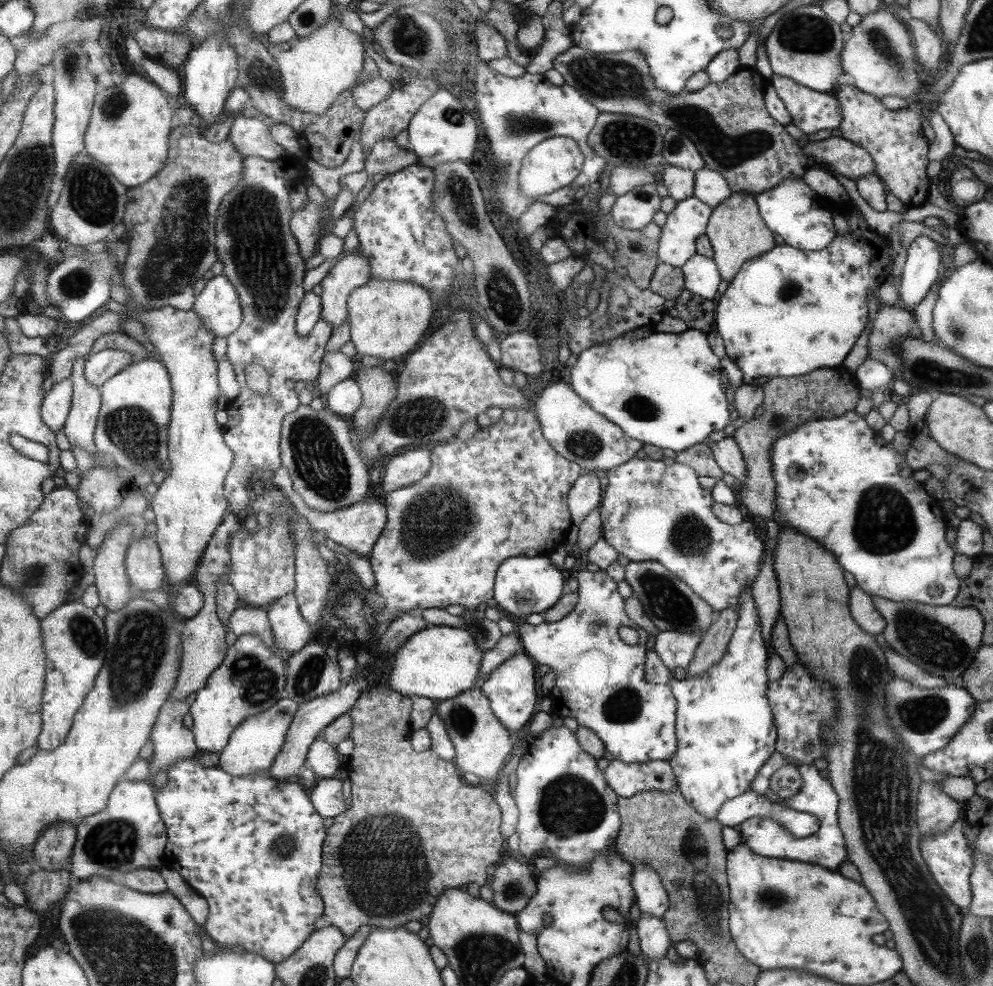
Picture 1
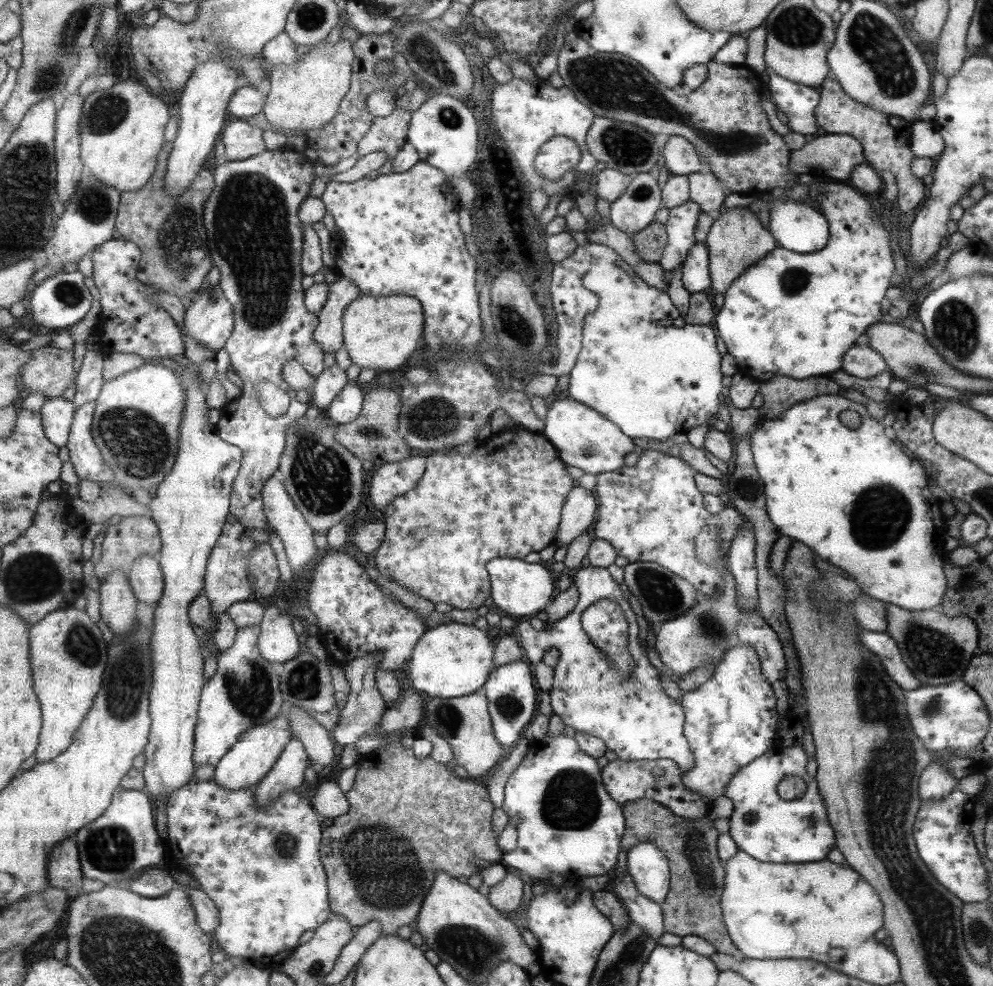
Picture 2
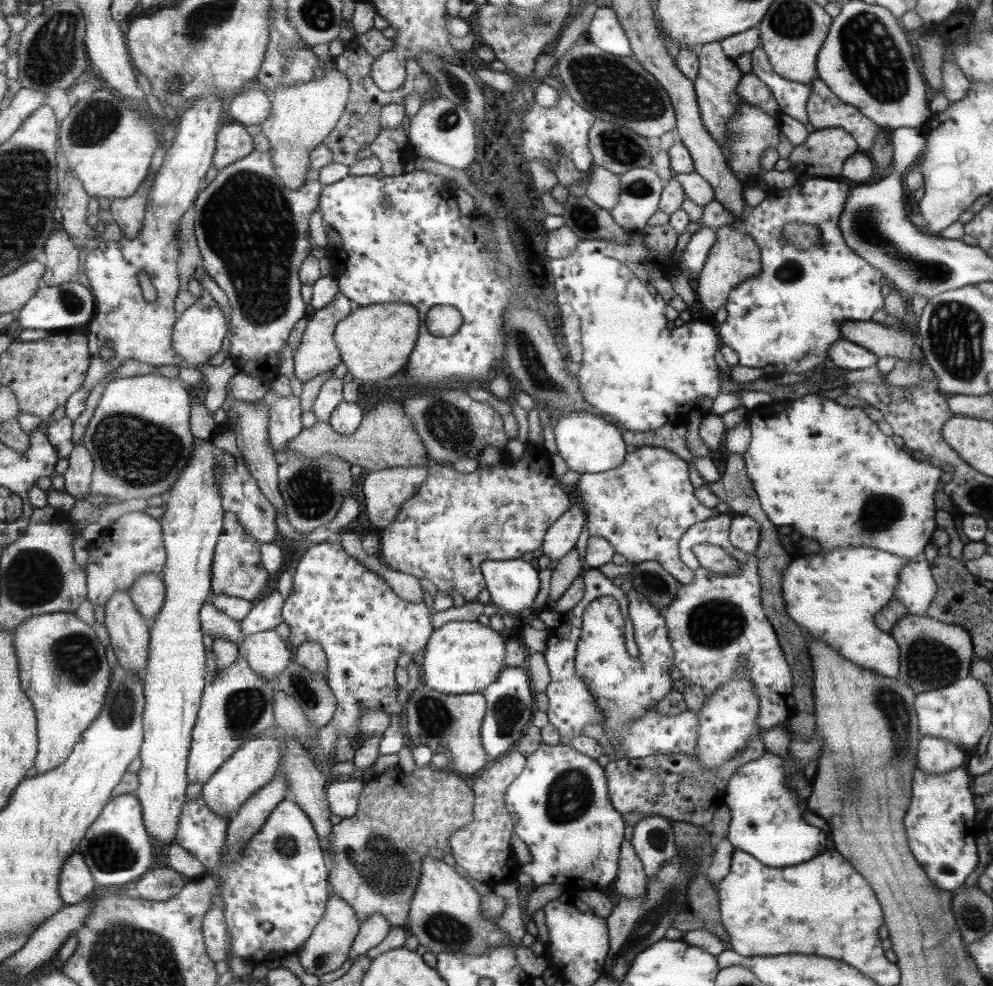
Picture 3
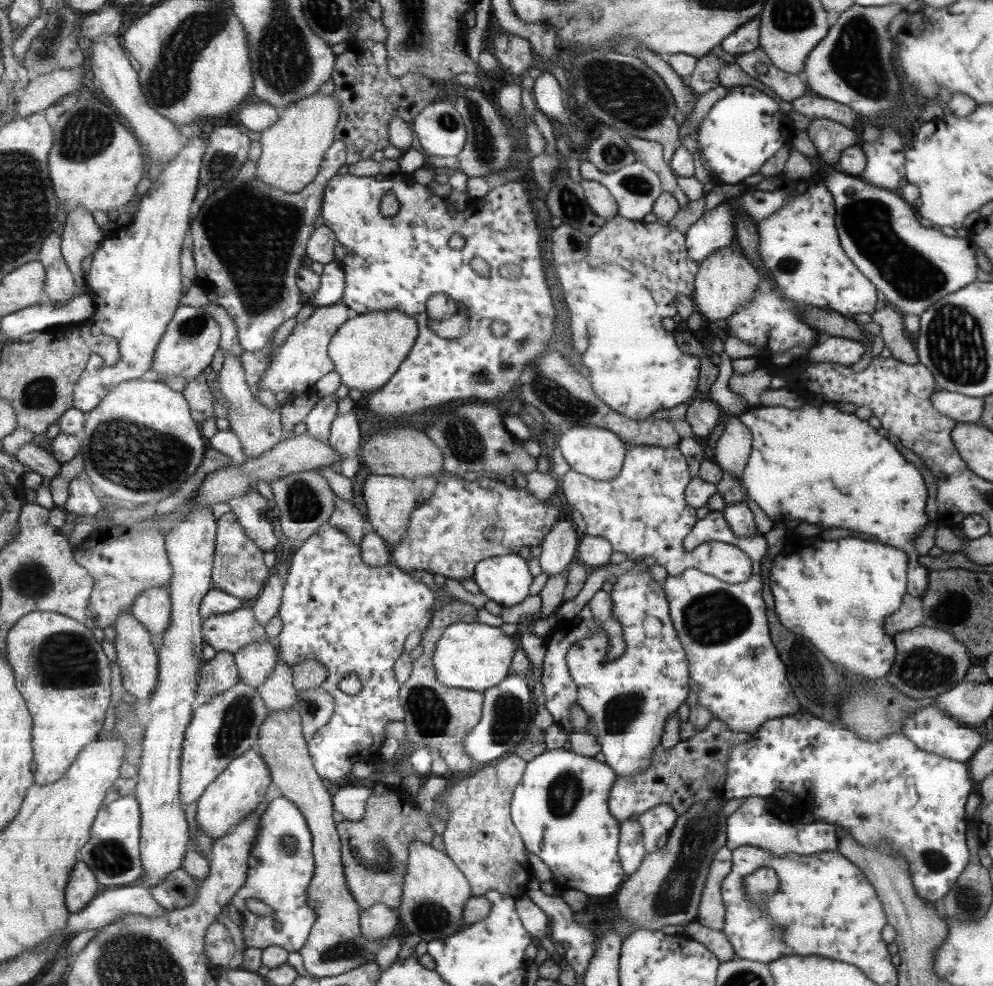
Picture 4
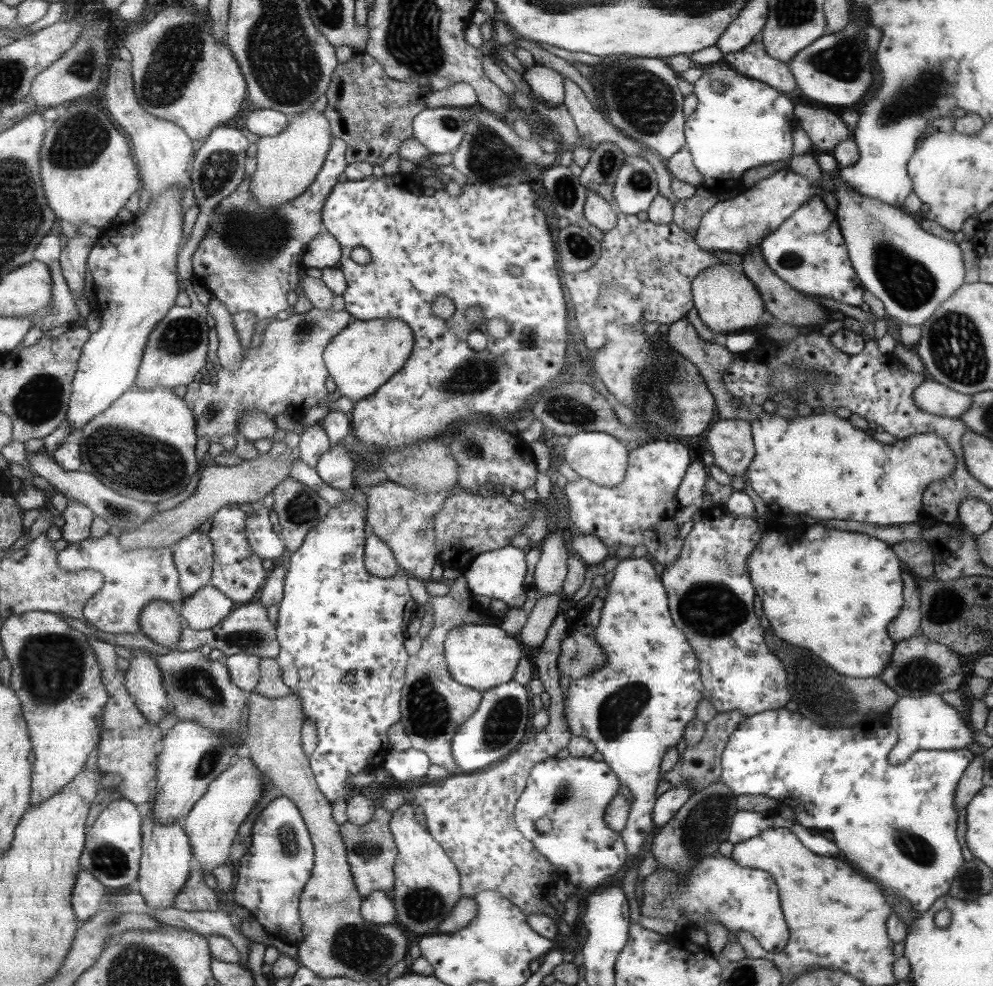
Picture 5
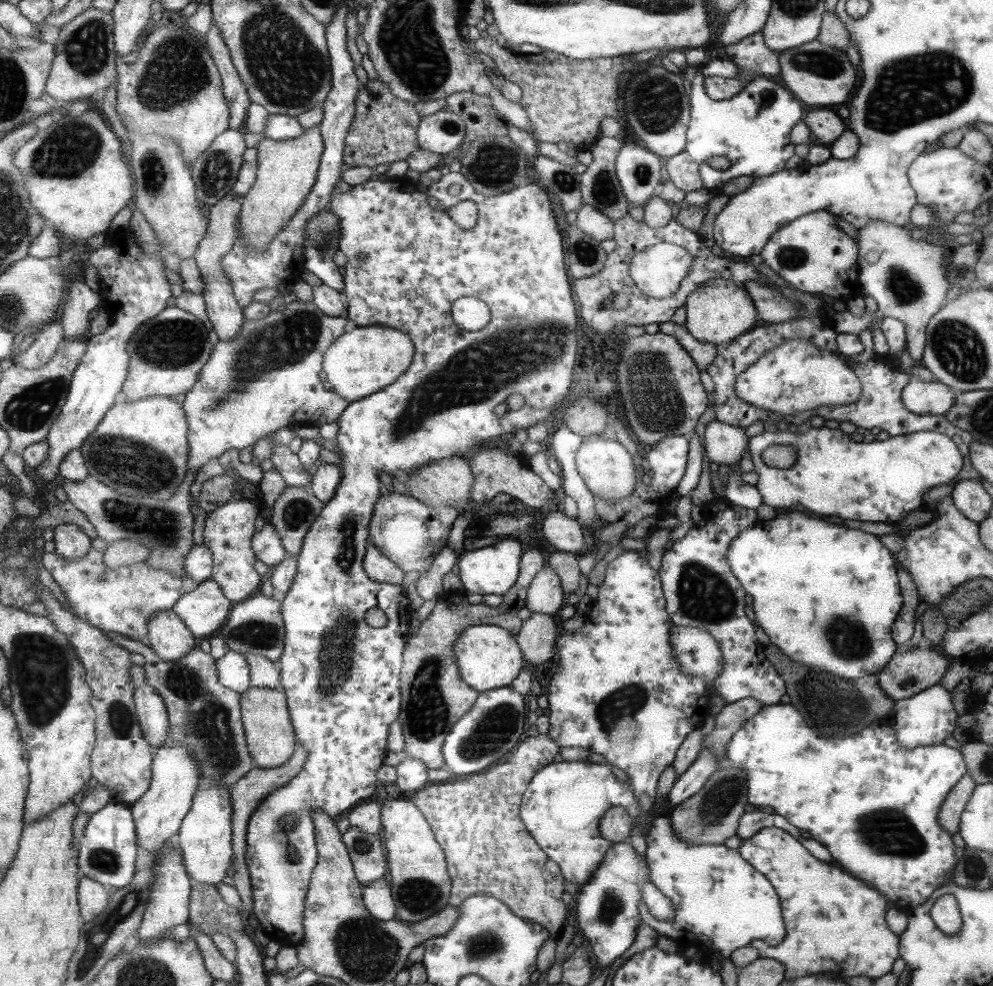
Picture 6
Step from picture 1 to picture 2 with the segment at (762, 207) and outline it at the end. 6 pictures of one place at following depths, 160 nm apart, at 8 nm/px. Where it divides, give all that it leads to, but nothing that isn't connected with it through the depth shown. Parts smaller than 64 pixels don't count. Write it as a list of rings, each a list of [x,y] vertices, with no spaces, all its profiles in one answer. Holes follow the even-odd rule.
[[[786,197],[765,201],[769,205],[769,234],[777,240],[780,247],[797,254],[807,254],[817,252],[827,244],[829,237],[828,221],[820,211],[805,206],[801,201]]]

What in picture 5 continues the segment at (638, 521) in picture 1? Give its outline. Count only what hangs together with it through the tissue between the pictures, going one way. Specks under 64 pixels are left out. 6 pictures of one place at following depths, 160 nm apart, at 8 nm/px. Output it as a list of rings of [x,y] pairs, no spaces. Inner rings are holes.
[[[657,438],[640,444],[629,451],[628,473],[619,485],[613,488],[601,487],[579,477],[577,481],[567,482],[562,487],[568,502],[569,521],[578,534],[592,535],[601,540],[605,547],[634,548],[637,544],[643,544],[647,554],[667,568],[677,562],[684,546],[673,516],[680,507],[676,490],[689,462],[691,458],[687,448],[673,441]]]

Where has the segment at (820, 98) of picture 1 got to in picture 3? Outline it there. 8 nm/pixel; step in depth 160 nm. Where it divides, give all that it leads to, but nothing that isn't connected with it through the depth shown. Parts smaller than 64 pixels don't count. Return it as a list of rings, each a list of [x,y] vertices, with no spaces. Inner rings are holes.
[[[755,48],[751,52],[750,74],[754,74],[771,91],[771,97],[777,102],[779,114],[787,115],[801,122],[803,126],[808,124],[805,104],[811,93],[809,85],[778,76],[761,48]]]

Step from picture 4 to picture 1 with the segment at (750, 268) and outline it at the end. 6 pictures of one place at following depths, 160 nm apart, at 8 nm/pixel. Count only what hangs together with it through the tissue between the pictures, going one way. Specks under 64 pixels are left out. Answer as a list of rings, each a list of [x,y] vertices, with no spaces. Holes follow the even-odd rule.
[[[745,192],[731,193],[729,198],[712,209],[704,235],[712,246],[711,257],[720,273],[720,280],[727,283],[736,276],[745,261],[761,256],[778,243],[760,217],[755,196]]]

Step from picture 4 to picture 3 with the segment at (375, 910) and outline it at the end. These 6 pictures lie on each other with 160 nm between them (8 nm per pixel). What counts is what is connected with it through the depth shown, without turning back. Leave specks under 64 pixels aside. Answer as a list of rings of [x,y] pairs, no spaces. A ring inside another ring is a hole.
[[[379,913],[374,914],[366,921],[363,921],[360,933],[358,934],[355,944],[353,945],[350,958],[365,954],[367,950],[371,950],[371,948],[379,946],[379,944],[387,938],[387,934],[391,932],[392,927],[393,926],[389,922],[389,919]]]

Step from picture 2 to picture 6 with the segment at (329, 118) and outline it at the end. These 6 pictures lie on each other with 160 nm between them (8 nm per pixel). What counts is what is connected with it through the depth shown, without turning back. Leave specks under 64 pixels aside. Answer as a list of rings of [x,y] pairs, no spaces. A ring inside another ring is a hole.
[[[319,127],[307,129],[299,138],[275,141],[263,138],[258,150],[258,176],[253,189],[245,197],[238,225],[244,242],[254,250],[267,250],[275,237],[300,211],[313,188],[317,185],[318,172],[325,150],[324,138]]]

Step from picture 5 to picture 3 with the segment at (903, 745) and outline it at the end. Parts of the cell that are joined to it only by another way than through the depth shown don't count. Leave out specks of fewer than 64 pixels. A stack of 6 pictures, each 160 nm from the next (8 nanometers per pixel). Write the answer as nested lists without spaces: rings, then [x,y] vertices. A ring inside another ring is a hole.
[[[921,735],[916,762],[927,774],[939,774],[965,765],[968,757],[961,747],[931,735]]]

